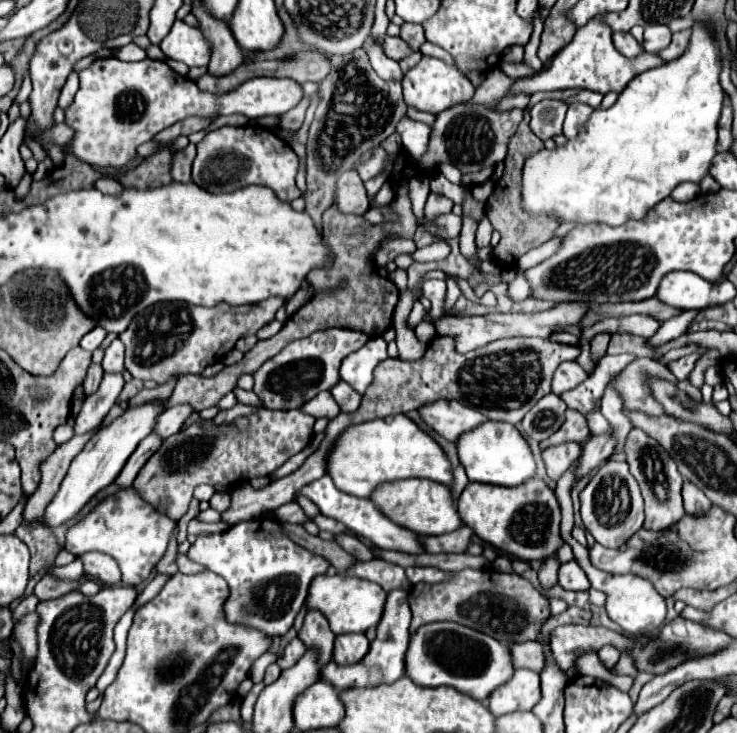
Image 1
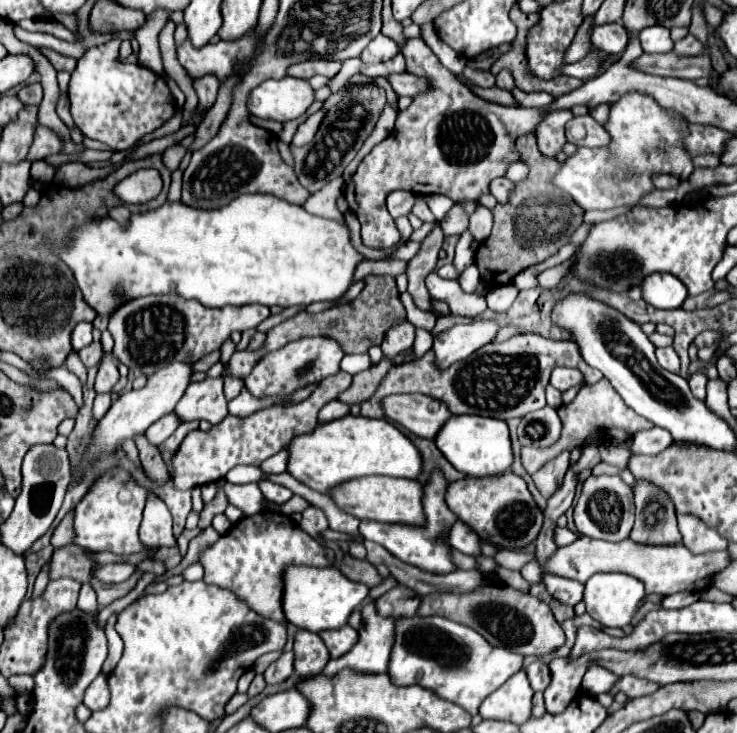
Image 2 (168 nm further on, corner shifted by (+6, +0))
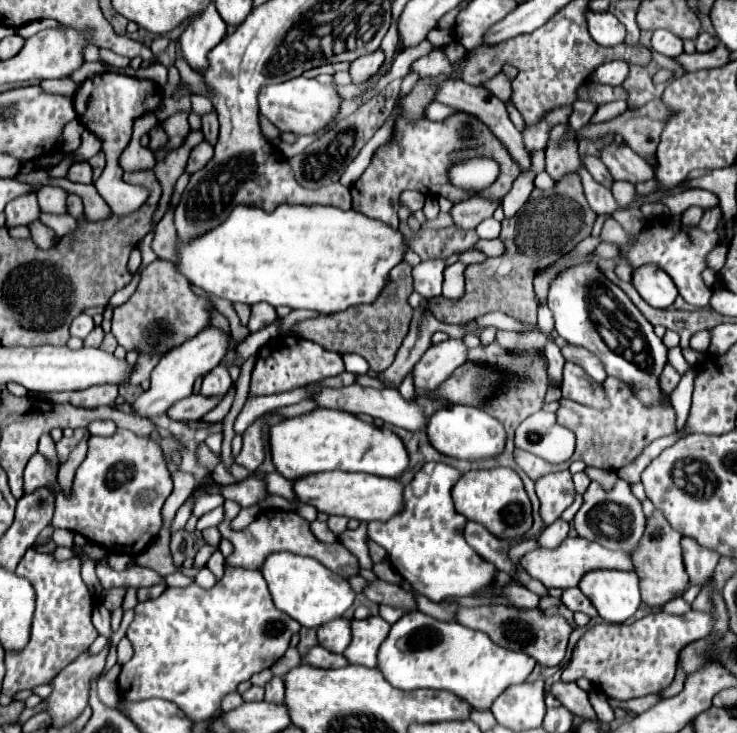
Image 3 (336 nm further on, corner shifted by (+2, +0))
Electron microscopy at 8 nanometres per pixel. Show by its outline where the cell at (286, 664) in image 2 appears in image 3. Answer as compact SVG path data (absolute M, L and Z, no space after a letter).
M272 677L272 681L266 685L266 701L270 703L282 703L284 701L284 681L280 677Z

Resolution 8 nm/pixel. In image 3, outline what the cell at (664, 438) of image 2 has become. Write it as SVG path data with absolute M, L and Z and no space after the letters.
M695 367L684 373L677 387L670 393L670 401L676 413L676 430L679 431L688 419L693 393L694 379L698 375Z

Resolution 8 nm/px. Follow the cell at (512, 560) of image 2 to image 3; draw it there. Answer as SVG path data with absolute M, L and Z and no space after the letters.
M558 519L558 521L554 521L552 525L544 527L544 531L542 531L542 535L538 537L538 541L540 541L540 547L554 549L554 547L558 547L566 537L568 537L568 523L566 523L564 519Z

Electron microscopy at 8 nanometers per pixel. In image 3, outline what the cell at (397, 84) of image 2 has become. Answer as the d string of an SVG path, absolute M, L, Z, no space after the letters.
M446 81L446 83L442 83L442 87L438 89L436 101L446 103L446 105L452 105L452 107L456 107L456 109L460 109L460 111L472 113L472 115L476 115L480 121L488 123L490 131L492 131L492 133L496 135L496 139L506 147L506 151L510 153L512 161L520 167L520 171L526 173L526 171L530 169L530 165L532 165L532 163L530 163L530 153L528 153L526 147L524 147L522 133L512 125L512 121L510 121L510 117L508 117L508 111L506 111L506 105L504 105L498 97L494 97L490 91L486 91L484 87L468 85L468 83L464 83L464 81Z

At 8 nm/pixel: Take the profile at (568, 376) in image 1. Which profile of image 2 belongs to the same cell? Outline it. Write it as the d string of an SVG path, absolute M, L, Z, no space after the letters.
M556 367L550 377L550 385L556 387L558 391L566 391L566 389L578 385L580 381L582 381L582 373L578 369L570 369L570 367Z

